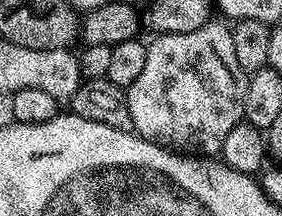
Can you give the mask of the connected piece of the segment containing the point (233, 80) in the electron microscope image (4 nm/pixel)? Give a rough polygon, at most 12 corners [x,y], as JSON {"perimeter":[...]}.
{"perimeter":[[230,27],[158,35],[126,89],[134,131],[195,157],[243,120]]}

